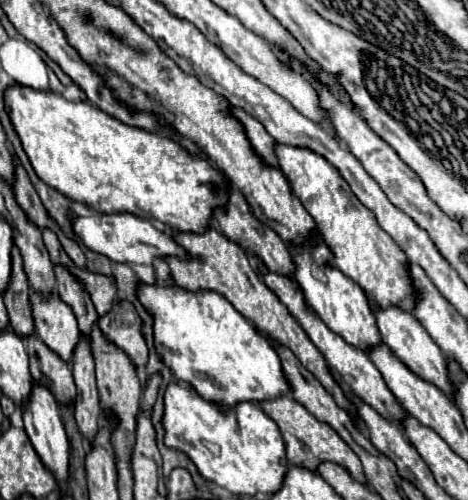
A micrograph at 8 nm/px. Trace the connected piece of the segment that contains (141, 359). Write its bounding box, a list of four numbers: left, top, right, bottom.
[99,301,147,371]

